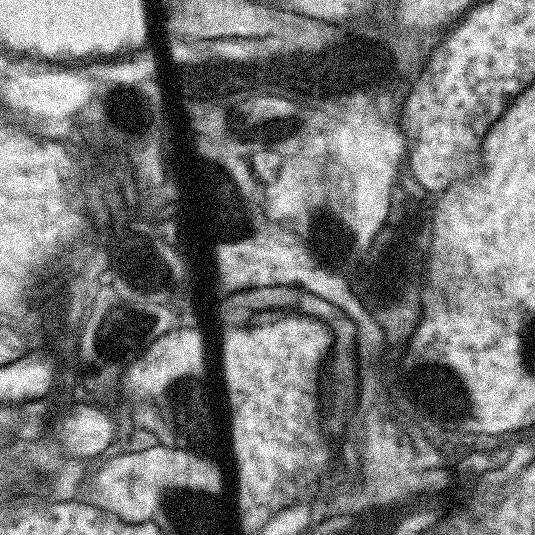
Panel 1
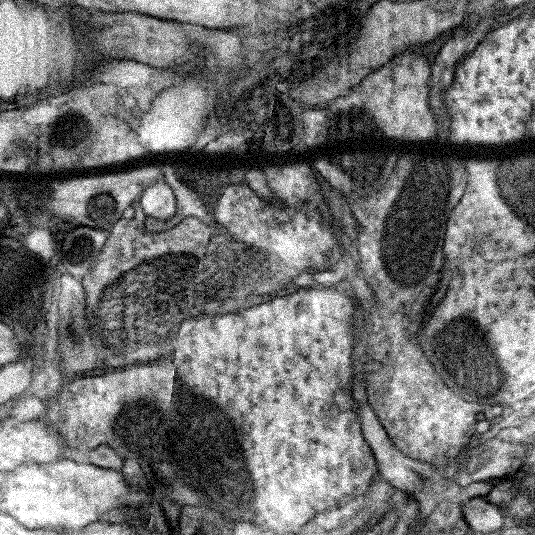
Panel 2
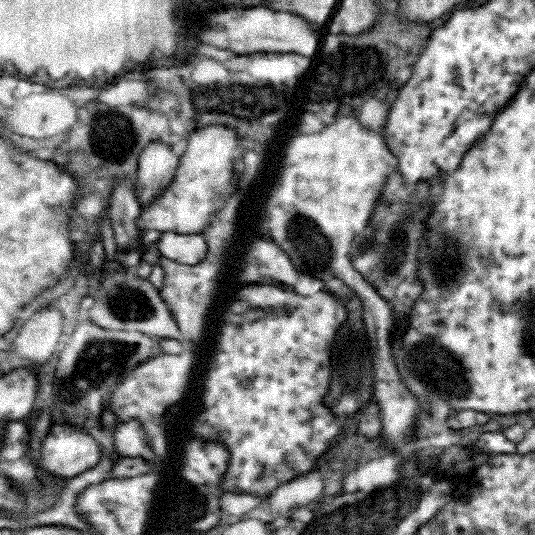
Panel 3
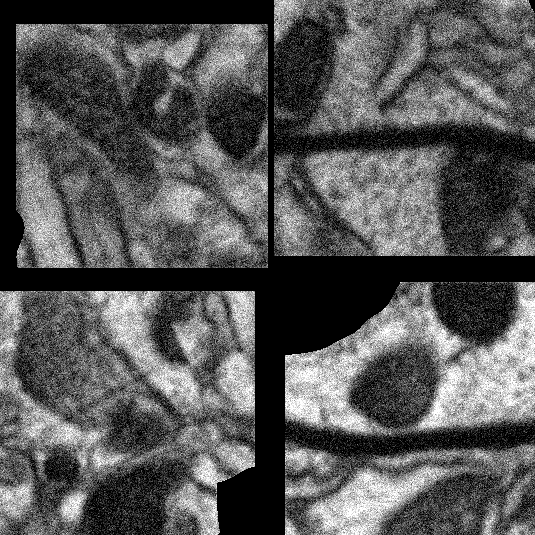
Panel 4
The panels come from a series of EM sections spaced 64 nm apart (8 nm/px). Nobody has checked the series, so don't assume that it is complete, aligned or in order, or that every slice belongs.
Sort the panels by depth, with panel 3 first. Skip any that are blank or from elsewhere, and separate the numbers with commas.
3, 1, 4, 2

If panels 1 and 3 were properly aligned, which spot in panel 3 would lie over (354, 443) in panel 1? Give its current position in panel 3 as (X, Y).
(369, 420)

